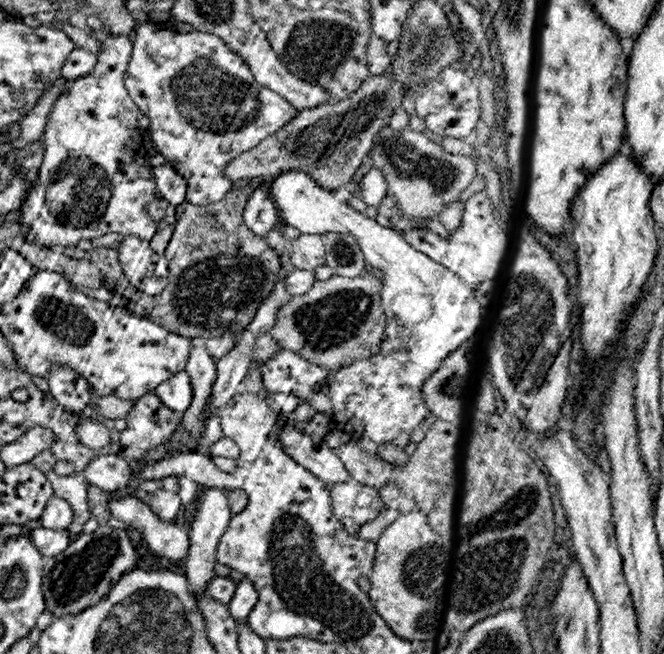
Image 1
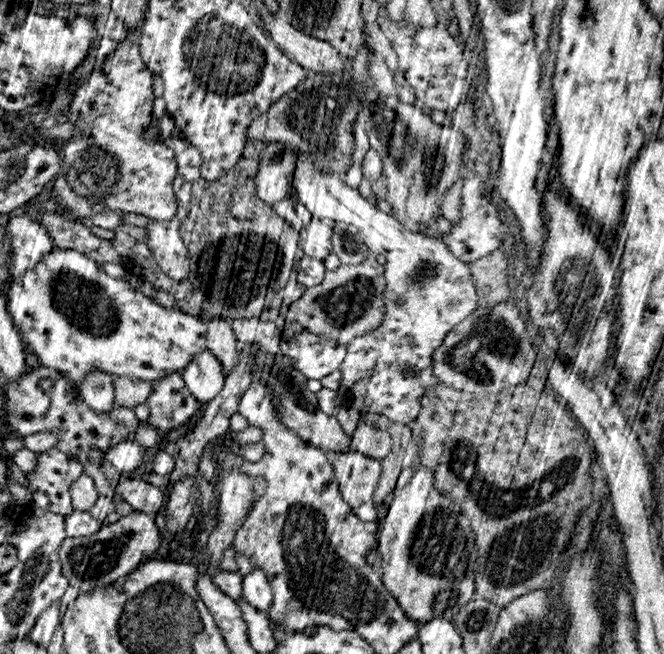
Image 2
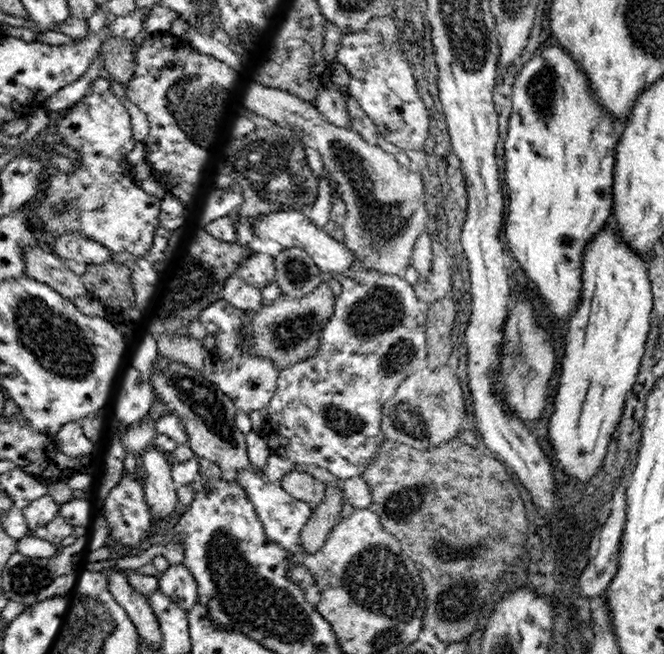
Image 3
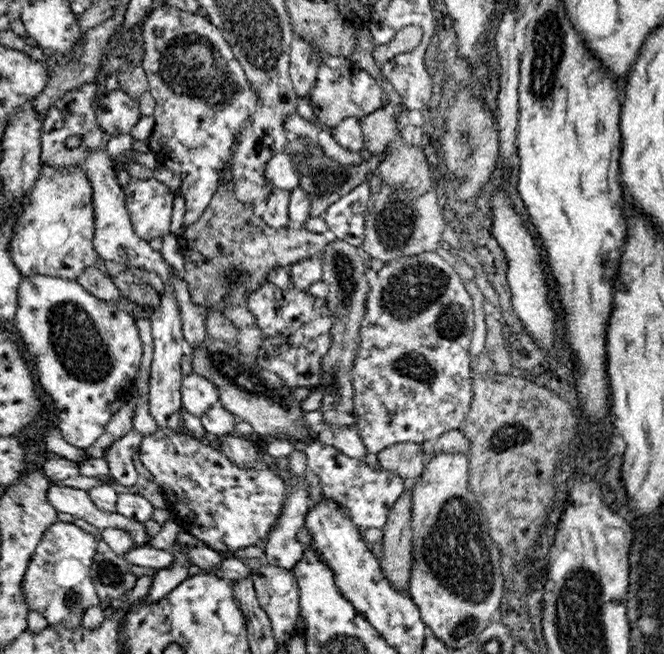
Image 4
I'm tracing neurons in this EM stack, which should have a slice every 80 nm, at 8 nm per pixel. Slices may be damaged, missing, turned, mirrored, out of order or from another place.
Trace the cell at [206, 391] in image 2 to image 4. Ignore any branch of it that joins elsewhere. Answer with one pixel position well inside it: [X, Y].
[197, 395]

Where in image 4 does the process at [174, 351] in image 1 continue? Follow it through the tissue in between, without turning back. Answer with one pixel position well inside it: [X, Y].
[87, 358]

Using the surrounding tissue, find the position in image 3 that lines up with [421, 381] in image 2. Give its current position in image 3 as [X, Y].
[359, 436]

